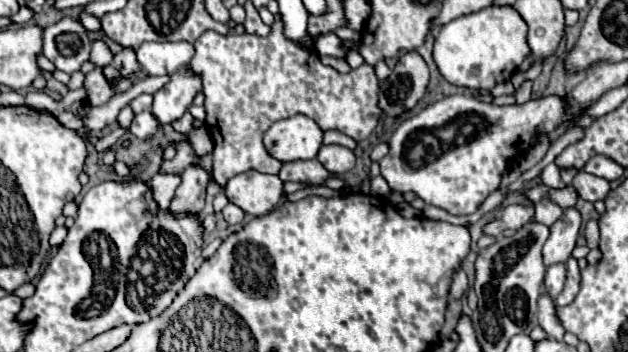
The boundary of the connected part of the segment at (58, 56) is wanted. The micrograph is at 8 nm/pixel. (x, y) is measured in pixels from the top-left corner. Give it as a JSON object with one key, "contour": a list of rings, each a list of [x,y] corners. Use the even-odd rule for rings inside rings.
{"contour":[[[64,17],[44,29],[42,53],[56,65],[56,69],[66,71],[68,75],[78,71],[80,65],[88,61],[90,45],[86,29],[70,17]]]}

